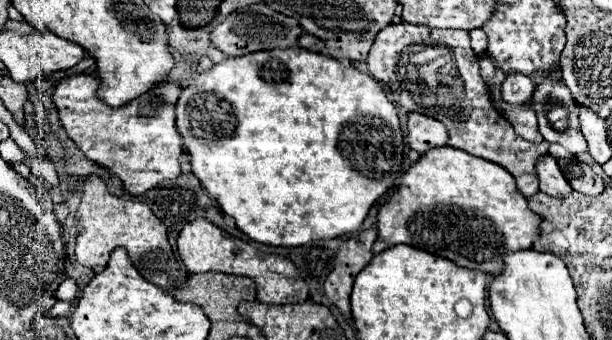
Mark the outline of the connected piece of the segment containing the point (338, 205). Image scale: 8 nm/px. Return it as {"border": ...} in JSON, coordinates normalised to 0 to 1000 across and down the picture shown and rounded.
{"border":[[[489,135],[466,147],[430,147],[407,165],[374,165],[364,182],[345,194],[312,235],[312,247],[296,271],[286,306],[286,365],[289,388],[299,406],[299,435],[312,459],[312,506],[332,541],[332,553],[351,582],[358,612],[377,635],[394,682],[400,682],[413,712],[436,724],[495,724],[515,706],[551,700],[574,688],[590,671],[603,612],[616,582],[623,582],[649,529],[655,471],[658,471],[658,394],[655,359],[649,341],[649,312],[632,294],[629,265],[613,229],[587,212],[577,194],[560,194],[547,171],[534,171],[521,153],[495,147]]]}

